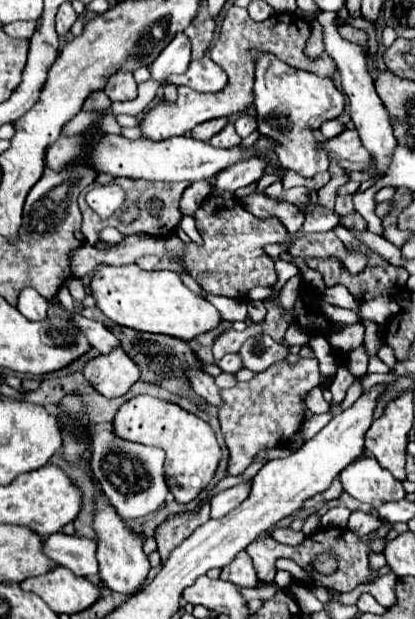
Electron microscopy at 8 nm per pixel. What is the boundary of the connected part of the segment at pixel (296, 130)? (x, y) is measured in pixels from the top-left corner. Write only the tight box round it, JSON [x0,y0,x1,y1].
[249,50,345,178]

